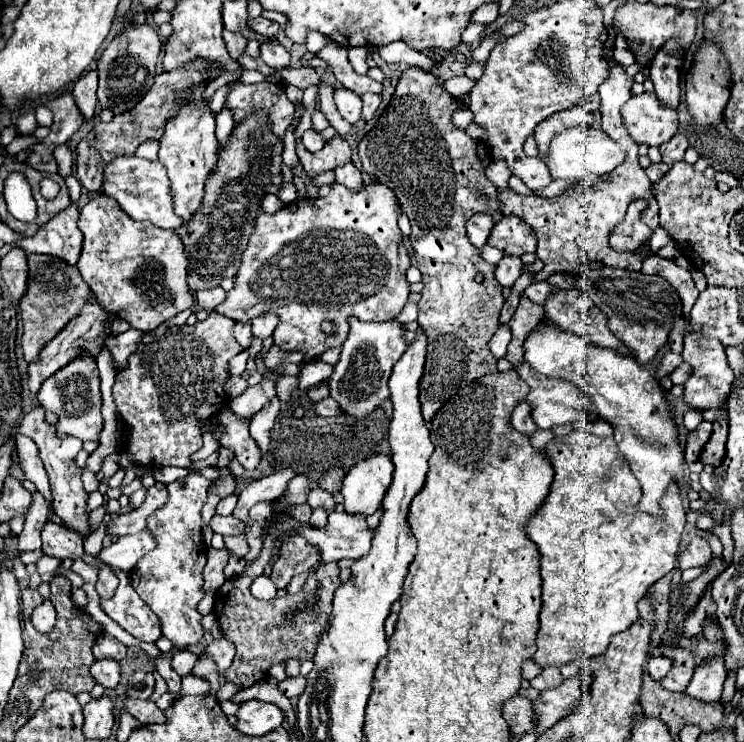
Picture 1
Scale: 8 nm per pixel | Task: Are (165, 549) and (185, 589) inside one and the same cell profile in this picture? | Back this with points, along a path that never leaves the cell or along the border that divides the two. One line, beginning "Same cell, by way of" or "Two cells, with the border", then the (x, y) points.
Same cell, by way of (182, 583)

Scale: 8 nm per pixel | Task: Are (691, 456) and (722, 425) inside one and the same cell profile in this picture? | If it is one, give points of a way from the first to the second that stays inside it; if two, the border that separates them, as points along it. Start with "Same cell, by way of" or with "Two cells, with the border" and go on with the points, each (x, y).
Two cells, with the border (699, 460), (701, 453), (703, 453), (704, 446), (707, 445), (708, 440), (712, 435), (713, 423)

